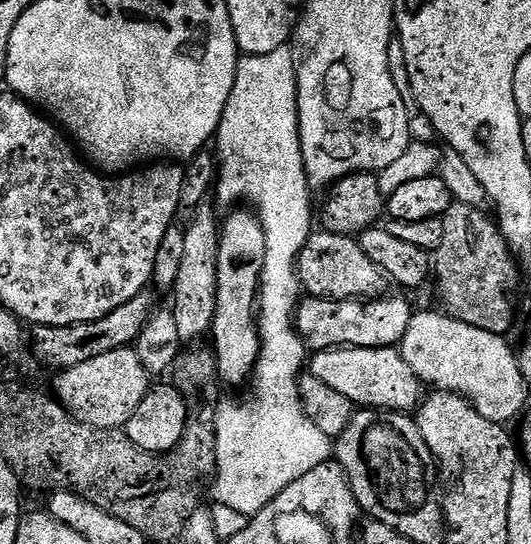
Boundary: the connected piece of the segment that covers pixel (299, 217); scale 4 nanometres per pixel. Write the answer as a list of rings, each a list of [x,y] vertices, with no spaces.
[[[288,45],[278,47],[278,51],[270,51],[267,55],[241,56],[234,75],[234,91],[230,91],[226,111],[222,111],[220,126],[214,138],[215,145],[214,157],[218,162],[218,172],[214,182],[214,197],[224,205],[232,205],[228,207],[247,203],[259,217],[266,233],[266,259],[258,294],[260,357],[256,360],[250,378],[252,397],[246,398],[244,402],[224,399],[216,406],[214,493],[216,489],[217,499],[226,508],[241,513],[244,519],[251,519],[262,512],[275,497],[282,495],[282,491],[286,491],[294,479],[302,479],[306,471],[314,471],[314,467],[333,460],[334,457],[333,438],[328,437],[326,431],[321,431],[308,418],[296,387],[306,365],[304,340],[300,338],[294,324],[296,306],[302,300],[302,286],[296,264],[302,247],[314,232],[314,193],[308,184],[308,172],[302,155],[296,64]]]

